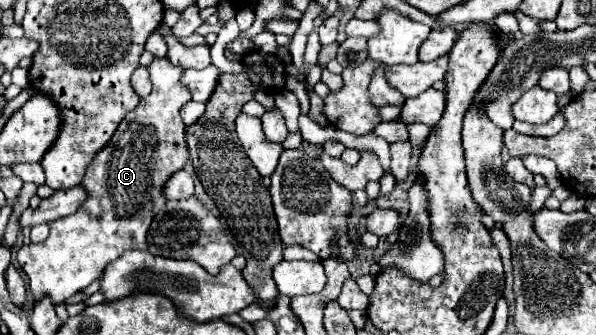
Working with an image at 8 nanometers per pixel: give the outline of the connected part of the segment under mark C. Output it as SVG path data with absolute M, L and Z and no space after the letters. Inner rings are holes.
M154 57L148 73L154 83L152 93L140 99L138 107L122 119L110 143L98 151L86 169L82 185L88 189L88 199L74 215L52 221L50 237L44 243L20 247L16 257L30 279L32 303L50 297L54 305L60 305L70 295L86 289L104 273L106 265L126 251L144 251L148 247L148 227L166 203L162 197L164 183L188 161L186 125L182 123L180 109L192 99L188 87L180 81L184 69L172 65L168 57Z

